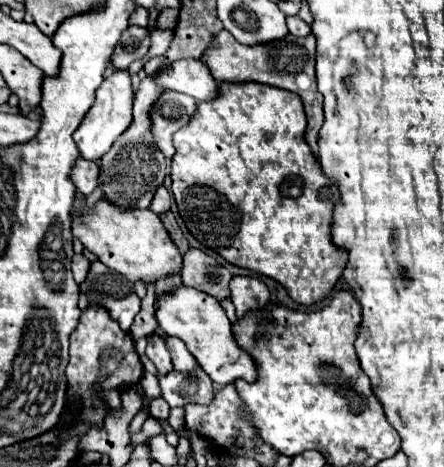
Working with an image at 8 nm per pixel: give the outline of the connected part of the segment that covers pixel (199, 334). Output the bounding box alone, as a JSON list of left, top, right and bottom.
[155,286,257,386]

